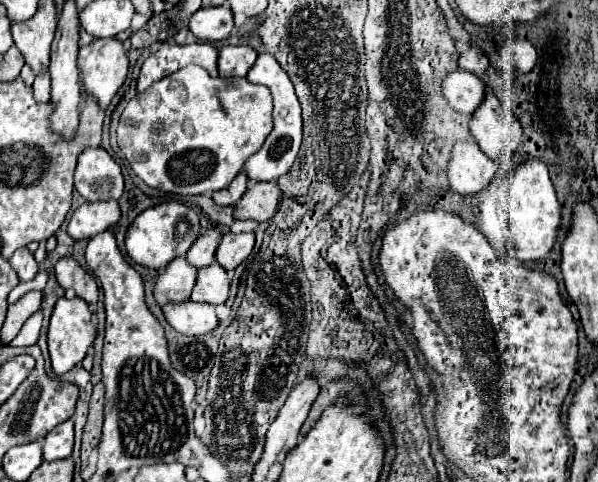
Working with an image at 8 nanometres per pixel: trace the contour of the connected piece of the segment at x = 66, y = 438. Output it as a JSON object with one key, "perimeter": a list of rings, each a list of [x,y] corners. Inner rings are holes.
{"perimeter":[[[66,420],[46,436],[46,440],[44,440],[44,460],[54,462],[54,460],[70,458],[72,446],[74,446],[72,420]]]}

